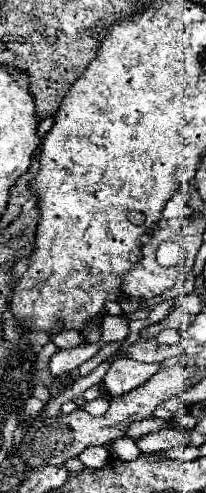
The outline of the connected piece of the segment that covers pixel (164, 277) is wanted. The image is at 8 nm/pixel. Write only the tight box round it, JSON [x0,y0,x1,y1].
[122,220,182,298]

